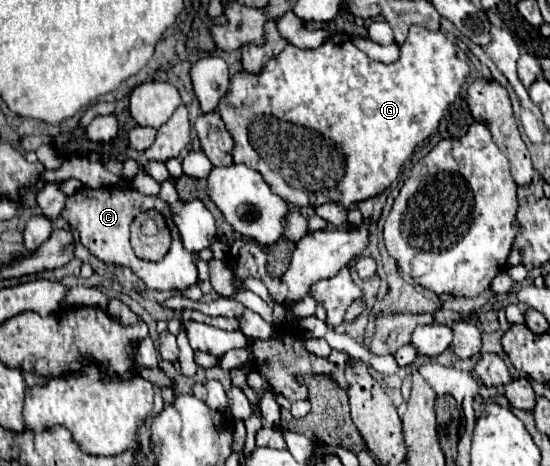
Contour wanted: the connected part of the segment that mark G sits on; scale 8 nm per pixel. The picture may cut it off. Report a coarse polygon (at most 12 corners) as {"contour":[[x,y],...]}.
{"contour":[[411,26],[233,76],[233,160],[295,206],[379,196],[469,76]]}

